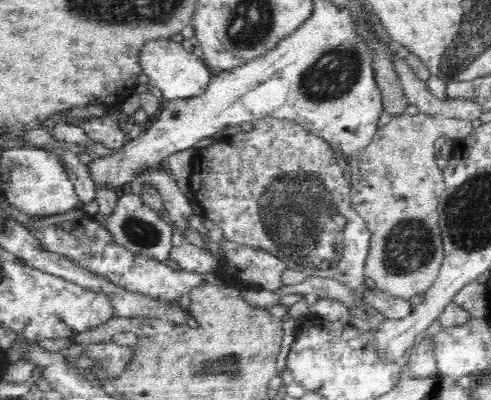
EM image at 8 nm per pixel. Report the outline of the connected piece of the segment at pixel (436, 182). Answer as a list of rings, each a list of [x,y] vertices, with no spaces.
[[[402,111],[396,116],[391,116],[391,121],[384,124],[382,128],[376,129],[368,146],[362,147],[357,153],[349,156],[348,164],[350,164],[350,166],[348,177],[349,182],[351,183],[352,206],[356,209],[356,212],[364,218],[368,225],[369,232],[371,233],[365,275],[369,282],[373,281],[375,283],[375,286],[378,289],[389,292],[398,298],[410,299],[414,295],[425,293],[437,279],[445,254],[437,207],[439,205],[439,198],[445,189],[445,180],[443,171],[440,170],[438,164],[436,164],[436,158],[438,156],[436,156],[436,153],[434,152],[434,142],[436,142],[440,136],[446,136],[454,140],[463,139],[472,132],[472,129],[472,123],[463,118],[445,117],[444,115],[426,115],[426,113],[422,111],[419,111],[418,114],[412,115],[408,114],[406,111]]]

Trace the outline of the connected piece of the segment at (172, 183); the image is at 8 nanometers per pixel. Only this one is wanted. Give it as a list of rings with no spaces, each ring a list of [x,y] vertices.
[[[158,167],[148,170],[138,180],[142,183],[152,183],[160,191],[160,195],[163,198],[163,206],[168,211],[168,216],[172,220],[174,228],[178,228],[178,232],[183,236],[181,244],[186,245],[188,243],[186,234],[191,229],[190,216],[192,216],[193,209],[190,200],[180,191],[176,181]]]

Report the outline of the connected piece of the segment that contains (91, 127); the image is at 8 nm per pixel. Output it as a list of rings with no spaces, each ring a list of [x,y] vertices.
[[[118,110],[102,117],[83,119],[78,122],[77,127],[83,130],[89,140],[98,142],[108,150],[118,150],[128,139],[128,136],[119,129],[118,119],[121,114],[121,110]]]

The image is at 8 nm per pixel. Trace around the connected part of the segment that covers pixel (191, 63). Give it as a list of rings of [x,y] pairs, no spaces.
[[[160,38],[160,40],[148,42],[140,52],[140,64],[142,65],[141,72],[150,78],[153,89],[160,88],[163,97],[169,101],[202,96],[208,90],[208,84],[214,76],[203,59],[188,52],[181,43],[172,39]]]

